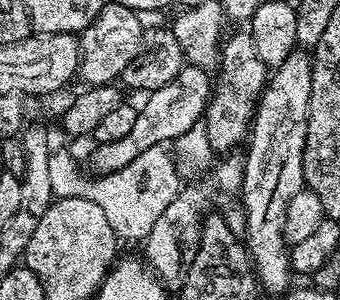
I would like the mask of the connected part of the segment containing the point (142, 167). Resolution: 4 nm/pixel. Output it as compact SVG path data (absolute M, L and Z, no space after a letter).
M163 145L150 147L122 170L109 172L100 177L90 176L88 180L75 158L68 151L58 148L50 156L49 175L51 190L57 199L82 197L97 203L105 212L111 229L119 239L126 238L137 242L147 237L159 216L182 189L182 179L171 153Z

